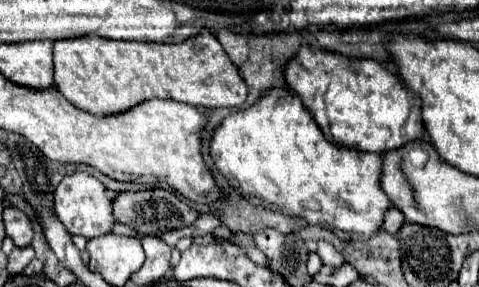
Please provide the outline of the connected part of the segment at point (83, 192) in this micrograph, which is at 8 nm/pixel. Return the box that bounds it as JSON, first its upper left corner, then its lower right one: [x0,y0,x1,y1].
[54,172,116,238]

